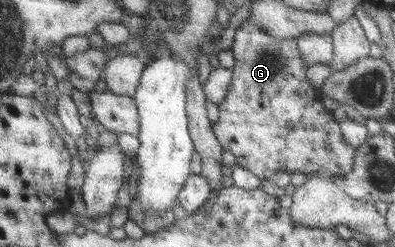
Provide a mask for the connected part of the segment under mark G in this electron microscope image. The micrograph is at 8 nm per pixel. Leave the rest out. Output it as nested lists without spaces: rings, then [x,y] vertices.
[[[245,19],[235,32],[230,51],[235,57],[233,81],[230,83],[227,96],[218,104],[220,116],[212,124],[212,130],[221,146],[232,152],[237,165],[253,172],[260,179],[270,180],[277,172],[303,173],[315,176],[319,170],[331,172],[340,180],[343,175],[354,170],[354,158],[357,149],[341,134],[341,123],[335,119],[335,112],[321,102],[320,90],[308,82],[305,72],[309,66],[303,60],[298,48],[297,38],[278,38],[263,32],[253,20]]]

